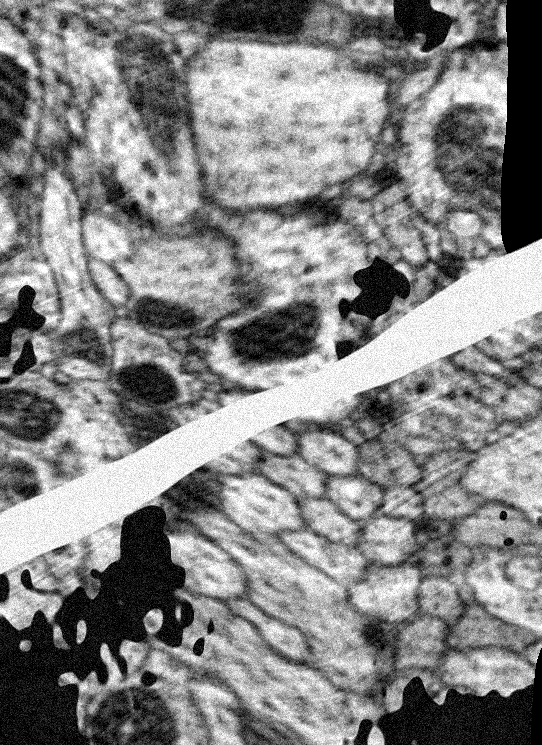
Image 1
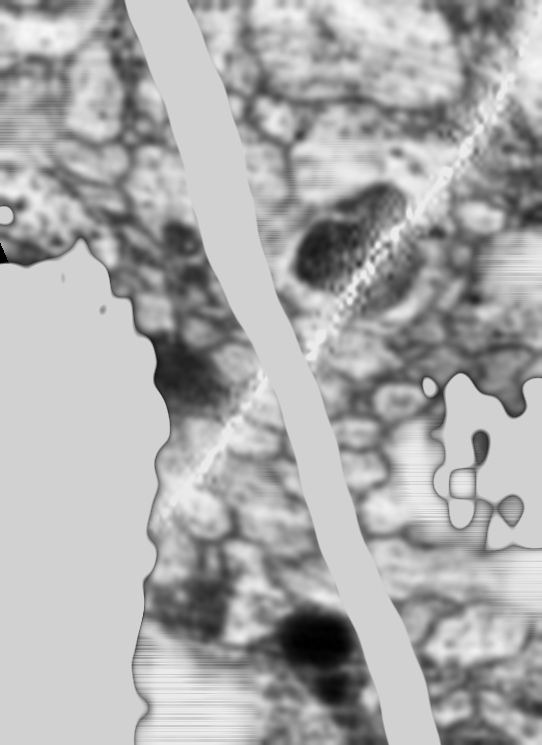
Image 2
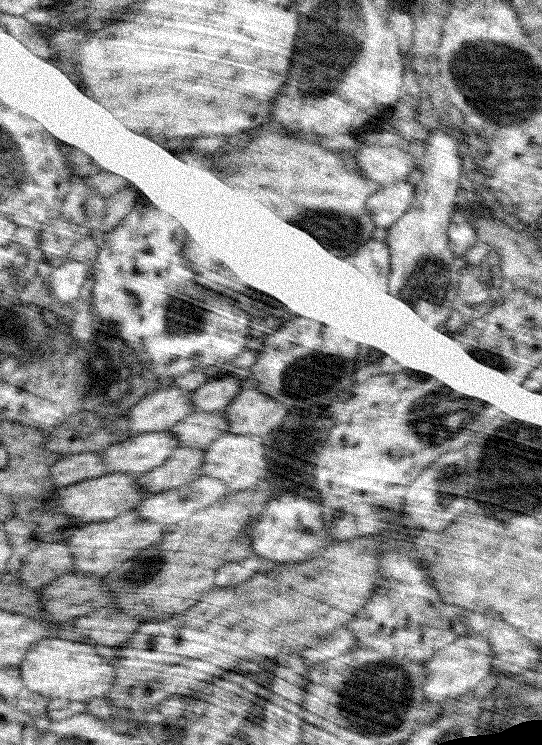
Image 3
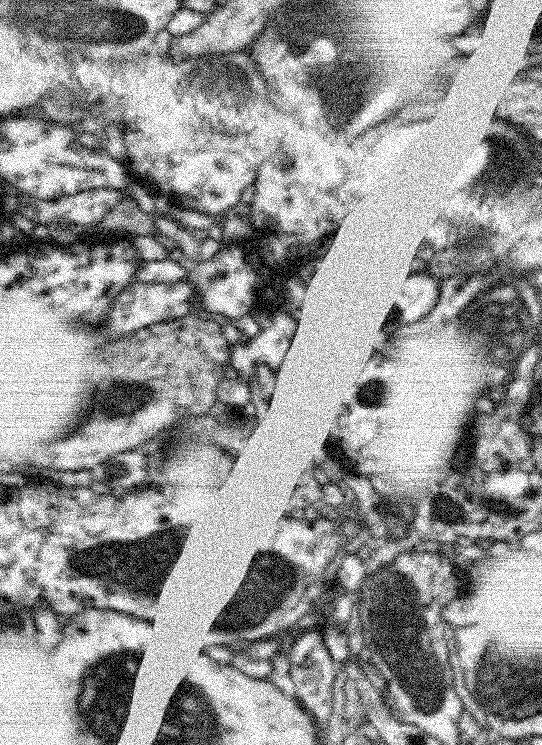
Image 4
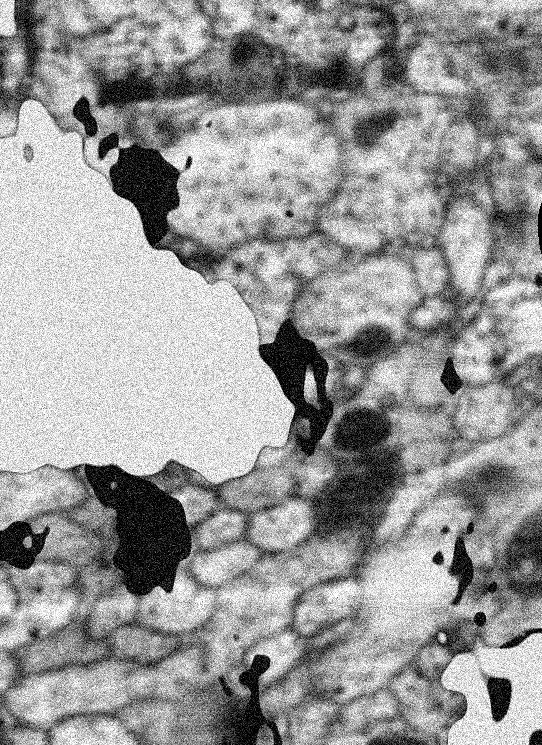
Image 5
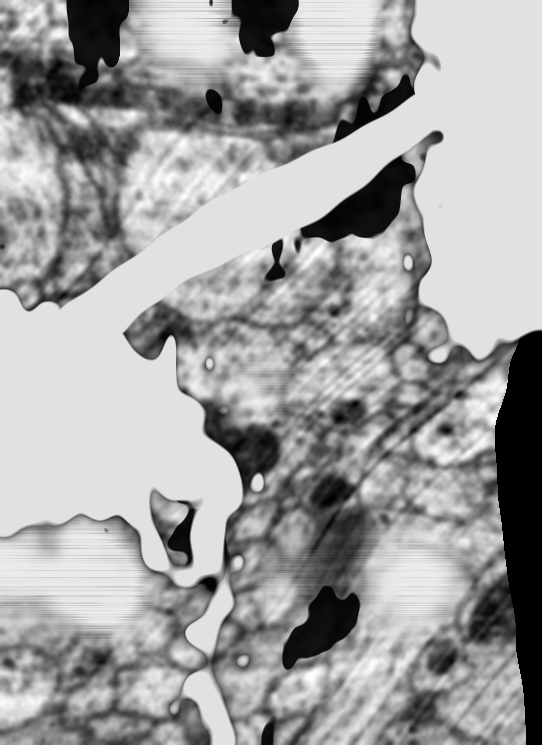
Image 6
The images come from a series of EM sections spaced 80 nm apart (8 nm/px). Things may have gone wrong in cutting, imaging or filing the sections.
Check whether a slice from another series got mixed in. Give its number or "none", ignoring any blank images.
4

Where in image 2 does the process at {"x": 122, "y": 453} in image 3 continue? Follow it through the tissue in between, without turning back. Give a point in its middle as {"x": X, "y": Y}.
{"x": 394, "y": 401}

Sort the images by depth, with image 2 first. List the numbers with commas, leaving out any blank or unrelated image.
2, 6, 5, 1, 3

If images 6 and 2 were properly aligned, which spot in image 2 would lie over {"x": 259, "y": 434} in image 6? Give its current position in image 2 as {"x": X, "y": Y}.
{"x": 324, "y": 234}

